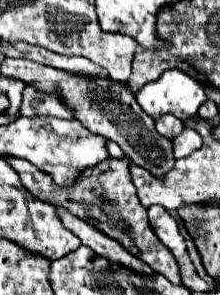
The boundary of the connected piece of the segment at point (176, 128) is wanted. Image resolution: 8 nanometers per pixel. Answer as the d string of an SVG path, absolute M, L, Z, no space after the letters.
M165 115L165 117L155 119L155 127L157 127L159 135L163 135L167 139L173 139L173 137L177 137L183 131L183 121L179 121L173 115Z

